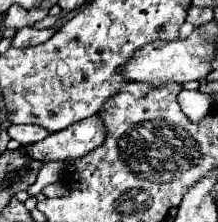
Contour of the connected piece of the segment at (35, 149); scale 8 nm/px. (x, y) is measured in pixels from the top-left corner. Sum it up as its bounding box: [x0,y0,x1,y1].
[24,115,104,163]

